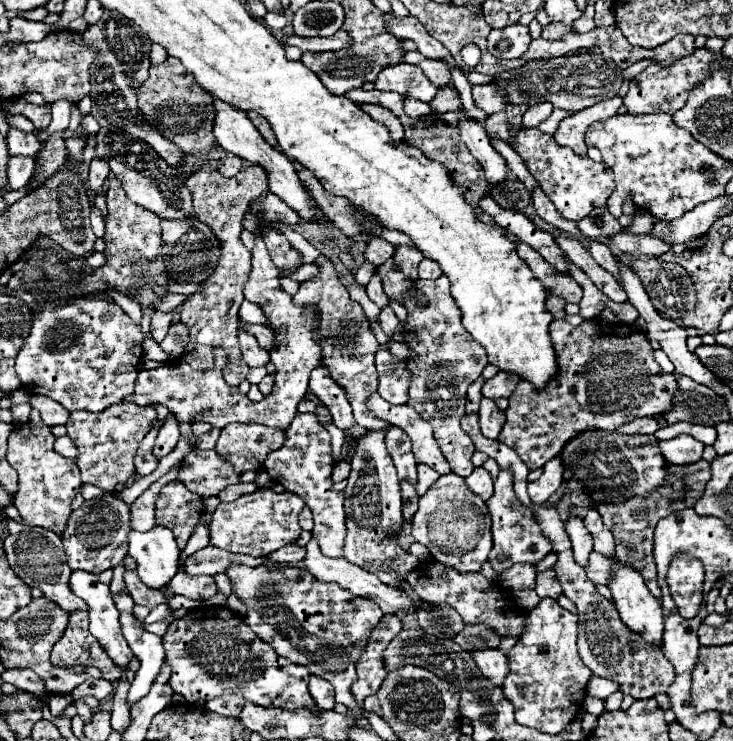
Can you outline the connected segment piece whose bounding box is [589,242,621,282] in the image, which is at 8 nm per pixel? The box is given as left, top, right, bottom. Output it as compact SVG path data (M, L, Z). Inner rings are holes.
M591 242L589 252L591 252L591 256L593 256L605 270L611 270L611 272L613 272L615 280L621 282L621 276L619 276L619 264L617 264L617 260L615 260L615 256L613 256L613 252L611 252L611 248L609 248L607 244Z

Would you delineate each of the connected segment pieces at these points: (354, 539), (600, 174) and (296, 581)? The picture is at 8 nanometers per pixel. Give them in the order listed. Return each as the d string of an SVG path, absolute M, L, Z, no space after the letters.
M367 430L365 436L359 438L359 448L355 448L355 456L351 460L351 470L361 476L361 480L349 480L345 488L345 512L347 512L347 538L345 538L345 558L367 572L373 572L379 576L383 584L389 586L399 586L405 580L405 574L409 574L415 566L419 566L419 560L405 552L399 544L397 538L389 538L387 532L393 528L399 528L403 524L401 516L401 492L399 492L399 480L397 480L397 470L393 466L393 460L385 448L385 430Z
M521 128L515 134L513 150L521 156L545 196L555 204L557 212L567 220L581 220L593 208L607 206L607 200L615 190L613 172L607 168L607 164L593 162L587 156L577 156L571 152L571 148L555 144L553 136L543 134L539 128Z
M233 564L225 574L231 580L233 594L247 606L247 626L263 642L271 644L279 656L289 658L293 664L307 666L311 674L325 678L335 688L335 700L359 716L363 710L357 706L349 688L357 678L357 660L375 624L383 618L381 608L367 598L351 596L351 592L337 584L315 580L307 570L297 566L249 568Z

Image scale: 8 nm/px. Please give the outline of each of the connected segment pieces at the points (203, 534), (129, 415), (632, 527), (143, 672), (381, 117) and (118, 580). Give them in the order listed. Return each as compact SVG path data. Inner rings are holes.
M201 522L195 530L197 530L197 532L193 532L193 536L189 538L189 544L187 544L185 550L181 552L181 566L185 566L185 560L187 560L189 556L193 556L195 552L199 552L199 550L203 550L205 546L209 546L209 530L207 530L207 526Z
M119 402L103 412L71 412L67 436L75 440L79 456L77 466L85 484L93 484L105 492L113 492L119 482L127 482L135 474L133 458L143 436L153 428L157 412L151 406L137 406L135 402Z
M699 460L697 464L683 466L683 470L667 470L669 484L659 488L659 492L651 492L647 500L627 500L627 504L599 504L597 510L603 518L603 524L613 532L615 542L617 542L617 552L615 558L623 566L635 568L643 580L649 592L659 598L661 590L657 588L657 570L655 570L655 560L653 560L653 532L655 526L661 518L679 512L683 508L693 508L695 502L701 498L709 478L711 478L711 466L705 460Z
M121 612L119 622L129 648L141 662L141 668L135 674L135 680L129 688L129 698L127 698L129 704L135 704L139 698L143 698L149 692L155 676L159 674L159 668L165 662L165 652L163 652L161 638L139 628L137 626L139 620L135 618L133 612Z
M361 104L359 108L363 112L367 112L367 114L371 114L377 122L385 124L389 128L389 132L391 132L391 138L395 136L395 140L403 140L403 126L401 126L399 118L391 110L383 108L383 106L377 106L377 104Z
M121 562L113 568L113 580L111 580L111 584L109 584L109 588L111 588L111 592L119 592L119 594L125 594L125 584L123 584L123 572L125 572L125 568L121 568Z

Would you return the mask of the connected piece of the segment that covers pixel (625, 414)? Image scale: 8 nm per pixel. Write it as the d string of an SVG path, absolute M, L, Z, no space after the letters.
M553 320L549 336L557 356L557 374L541 390L519 380L505 410L507 422L499 434L499 440L511 446L529 470L537 470L555 458L575 432L591 428L613 432L635 418L659 416L671 408L671 398L677 392L675 374L659 368L645 332L635 324L587 320L581 326L571 326L565 320Z

